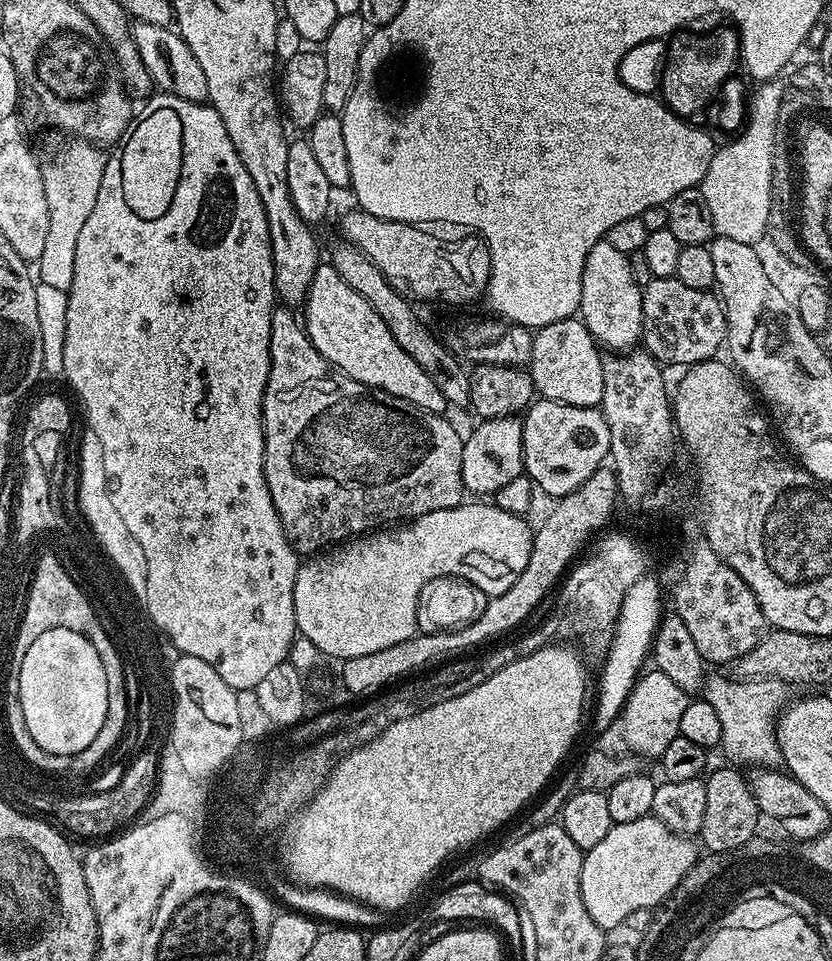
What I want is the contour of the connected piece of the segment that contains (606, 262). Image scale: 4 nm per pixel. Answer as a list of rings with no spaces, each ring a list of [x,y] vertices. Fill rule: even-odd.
[[[607,238],[600,240],[586,254],[586,266],[582,270],[582,298],[580,299],[579,319],[583,320],[588,333],[596,339],[601,349],[611,350],[613,353],[627,353],[641,343],[643,334],[643,294],[638,282],[634,282],[634,274],[630,274],[628,253],[610,246]]]

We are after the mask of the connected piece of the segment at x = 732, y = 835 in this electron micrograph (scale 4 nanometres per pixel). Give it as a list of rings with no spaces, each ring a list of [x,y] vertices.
[[[713,767],[707,773],[706,786],[706,814],[702,817],[702,830],[698,840],[705,844],[712,852],[735,853],[743,849],[743,844],[751,845],[757,835],[756,827],[762,821],[762,813],[752,791],[748,786],[745,775],[735,772],[732,768]]]

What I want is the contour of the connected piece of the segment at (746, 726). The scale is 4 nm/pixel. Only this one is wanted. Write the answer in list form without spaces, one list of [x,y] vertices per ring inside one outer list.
[[[716,676],[713,680],[711,677],[702,689],[703,699],[709,700],[714,710],[718,710],[718,722],[724,727],[723,751],[736,752],[737,758],[747,766],[779,769],[782,757],[776,741],[776,721],[785,703],[785,685],[775,678],[725,676]]]

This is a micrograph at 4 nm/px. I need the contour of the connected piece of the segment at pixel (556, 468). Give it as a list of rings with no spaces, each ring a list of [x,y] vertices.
[[[540,398],[528,405],[521,428],[525,473],[539,491],[541,488],[551,498],[568,496],[575,488],[580,488],[582,482],[586,482],[586,478],[594,475],[609,459],[610,426],[606,426],[606,418],[599,407],[583,408]]]

